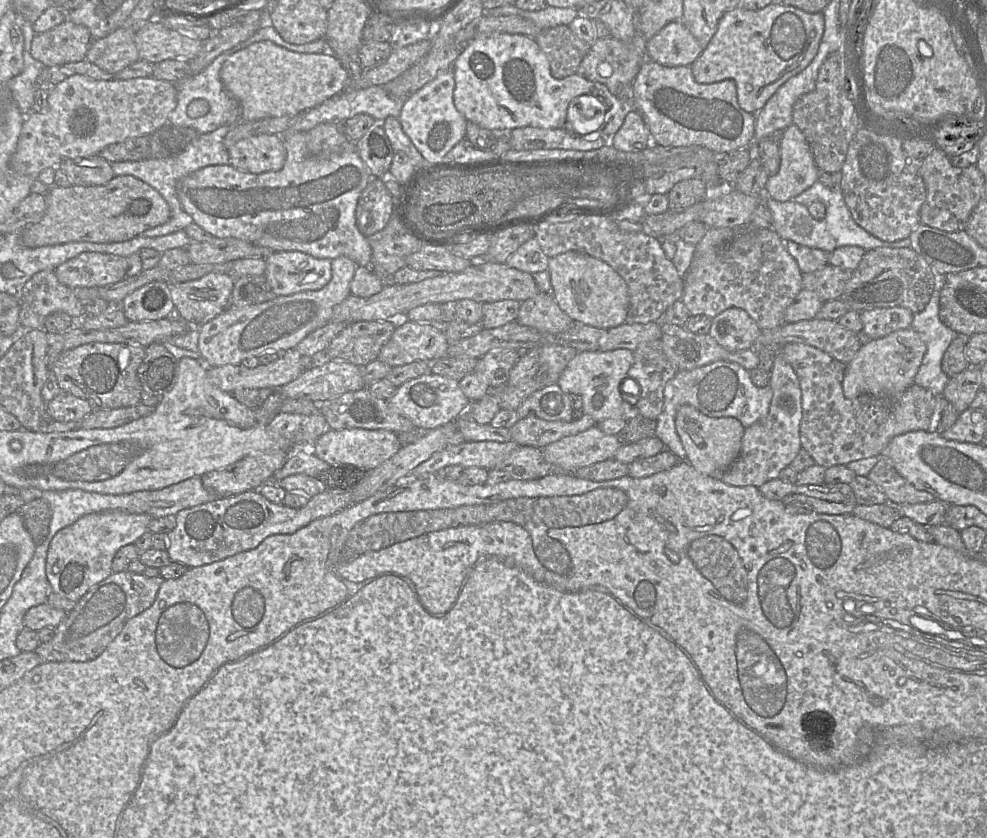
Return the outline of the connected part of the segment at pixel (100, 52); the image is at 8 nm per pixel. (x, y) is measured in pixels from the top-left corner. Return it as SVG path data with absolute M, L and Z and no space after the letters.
M118 28L108 36L93 40L86 60L110 74L116 74L139 60L136 29Z

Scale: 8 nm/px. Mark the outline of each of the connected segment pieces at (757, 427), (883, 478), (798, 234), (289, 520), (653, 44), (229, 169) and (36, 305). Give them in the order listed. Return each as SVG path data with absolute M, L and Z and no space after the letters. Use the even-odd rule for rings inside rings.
M780 347L770 372L769 385L772 399L767 415L745 428L741 450L737 459L723 473L721 480L732 486L755 486L776 479L782 469L789 466L801 450L800 422L802 418L802 397L799 380L793 368L784 360Z
M882 455L867 477L880 488L887 497L886 503L893 505L932 502L935 496L925 490L919 490L902 477L891 461Z
M841 171L832 173L832 179L833 187L827 187L817 180L810 188L790 201L780 202L767 197L765 193L759 195L759 197L761 197L760 203L764 203L772 214L773 229L784 241L793 241L804 246L821 249L827 252L833 252L836 248L841 246L859 246L865 251L878 247L911 247L911 240L909 237L894 242L883 241L859 226L853 219L844 200L841 189ZM815 201L822 202L826 207L824 219L817 220L810 214L808 206Z
M257 489L245 491L245 492L239 493L239 494L235 494L235 495L224 496L222 498L216 498L212 501L209 501L209 502L206 502L206 503L203 503L203 504L200 504L200 505L197 505L194 507L183 509L175 515L176 525L175 525L175 528L167 534L168 547L166 549L166 551L167 551L171 561L180 562L189 568L202 566L205 564L211 564L215 561L222 560L222 559L227 558L229 556L235 555L237 553L254 549L268 536L271 536L274 534L292 534L292 533L296 532L297 530L299 530L300 528L307 526L309 523L311 523L312 521L314 521L316 519L330 516L332 514L335 514L335 513L341 511L342 509L351 505L352 500L353 499L352 499L351 489L327 489L327 490L323 491L322 493L319 493L315 496L310 497L308 503L304 507L301 507L301 508L292 508L292 507L286 506L285 504L273 503L270 500L268 500L267 498L265 498L260 493L260 491Z
M675 20L647 41L646 58L667 67L690 66L703 49L684 22Z
M288 132L282 135L283 143L286 149L286 160L284 166L279 171L270 171L260 174L252 174L243 172L234 168L232 165L212 165L201 168L185 177L180 179L176 186L177 196L180 200L184 211L193 218L193 222L217 238L237 238L248 241L252 244L266 247L274 252L279 251L300 251L314 258L318 259L330 259L333 260L340 256L345 256L356 263L357 266L370 267L372 250L365 237L356 226L355 212L359 197L362 191L366 188L372 175L360 158L355 148L355 142L347 142L346 148L342 151L330 155L326 158L320 158L318 156L311 155L306 145L306 132Z
M54 270L34 274L18 291L19 320L22 330L44 330L45 318L53 312L65 312L71 318L85 314L83 304L73 290L61 284Z

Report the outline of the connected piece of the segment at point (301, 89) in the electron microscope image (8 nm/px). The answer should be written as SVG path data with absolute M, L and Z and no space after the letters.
M270 40L253 43L229 56L221 67L220 79L239 102L243 121L299 116L340 93L348 84L348 74L335 55L297 53Z

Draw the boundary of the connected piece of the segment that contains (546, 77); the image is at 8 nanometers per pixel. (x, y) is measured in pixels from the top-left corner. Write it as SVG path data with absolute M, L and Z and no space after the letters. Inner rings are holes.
M500 33L475 38L454 61L453 75L455 108L467 121L497 133L509 133L526 126L562 128L587 141L603 138L612 143L628 112L628 107L604 84L590 81L578 73L562 79L554 78L549 60L535 38L523 34ZM583 94L598 98L604 105L598 128L585 135L575 132L567 120L569 103Z

